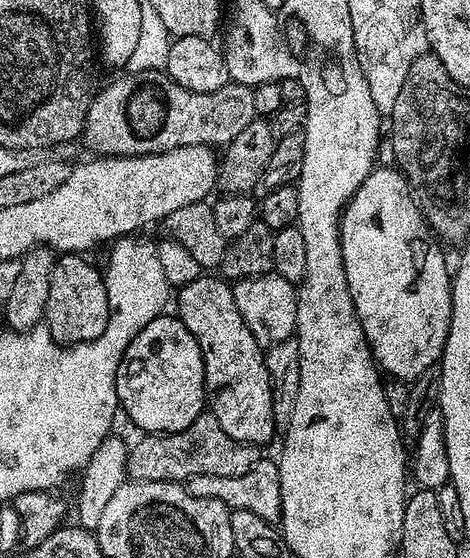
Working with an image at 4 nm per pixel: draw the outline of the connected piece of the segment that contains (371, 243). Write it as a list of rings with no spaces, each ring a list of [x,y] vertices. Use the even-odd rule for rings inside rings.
[[[391,167],[392,169],[380,168],[373,168],[372,174],[362,183],[362,187],[358,187],[358,191],[352,196],[350,203],[344,208],[344,214],[340,217],[342,263],[346,267],[346,283],[350,283],[350,301],[354,303],[354,311],[362,323],[362,331],[368,340],[372,358],[387,376],[389,373],[389,378],[412,383],[422,375],[422,371],[426,371],[431,365],[437,364],[440,356],[444,353],[446,335],[450,331],[450,315],[452,314],[453,274],[446,267],[445,250],[442,248],[441,242],[434,236],[432,230],[428,228],[428,223],[424,220],[424,214],[421,213],[420,206],[412,190],[409,189],[408,180],[404,178],[403,172],[396,167]]]

